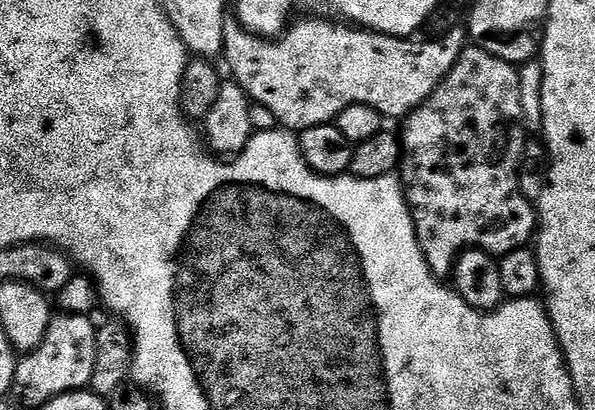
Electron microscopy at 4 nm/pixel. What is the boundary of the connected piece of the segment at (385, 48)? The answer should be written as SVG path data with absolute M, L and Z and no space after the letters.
M235 19L225 20L224 23L224 51L222 54L223 60L228 60L228 69L231 80L235 81L237 85L244 88L249 98L255 104L262 107L269 108L276 116L277 122L285 130L288 131L303 131L314 127L315 125L326 125L335 122L336 117L342 111L346 111L346 107L351 105L369 105L374 107L379 113L384 114L385 118L403 119L408 114L413 113L433 91L438 88L446 79L446 75L451 71L453 63L462 55L462 51L466 47L466 33L463 28L452 29L444 37L444 42L440 41L416 41L420 39L405 39L403 37L387 37L384 33L374 33L367 29L359 27L351 27L346 23L333 23L328 19L308 19L312 21L297 20L279 39L265 39L263 37L256 37L252 33L248 33L240 26L240 22Z

